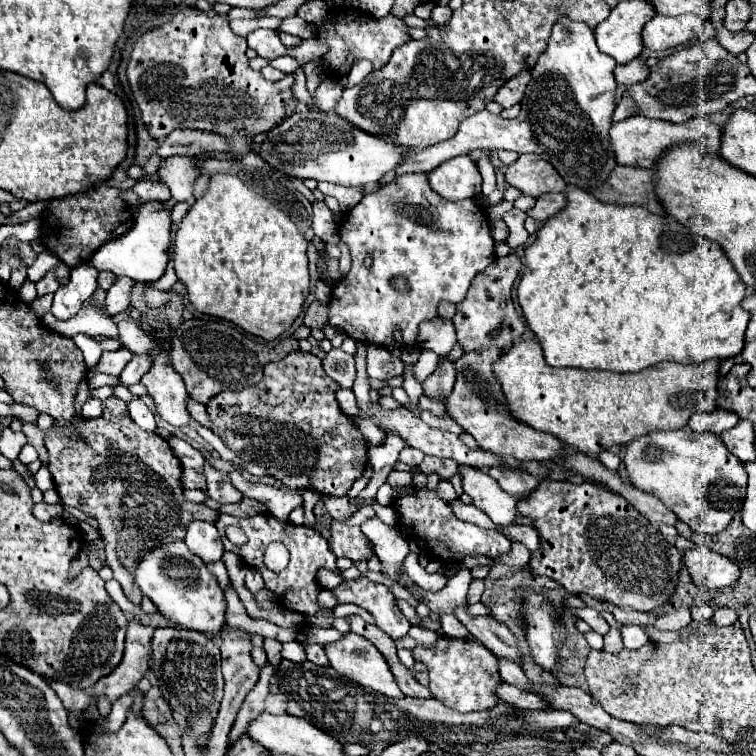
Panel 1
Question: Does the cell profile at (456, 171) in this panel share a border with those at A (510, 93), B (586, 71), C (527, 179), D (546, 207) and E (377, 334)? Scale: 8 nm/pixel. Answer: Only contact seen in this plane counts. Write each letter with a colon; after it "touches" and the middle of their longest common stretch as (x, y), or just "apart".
A: apart
B: touches (445, 160)
C: apart
D: apart
E: touches (441, 195)

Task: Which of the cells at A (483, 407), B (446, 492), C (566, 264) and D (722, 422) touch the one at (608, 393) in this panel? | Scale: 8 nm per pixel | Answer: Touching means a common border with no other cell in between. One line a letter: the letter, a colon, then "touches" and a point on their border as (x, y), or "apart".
A: touches (510, 413)
B: apart
C: touches (616, 371)
D: touches (700, 411)

